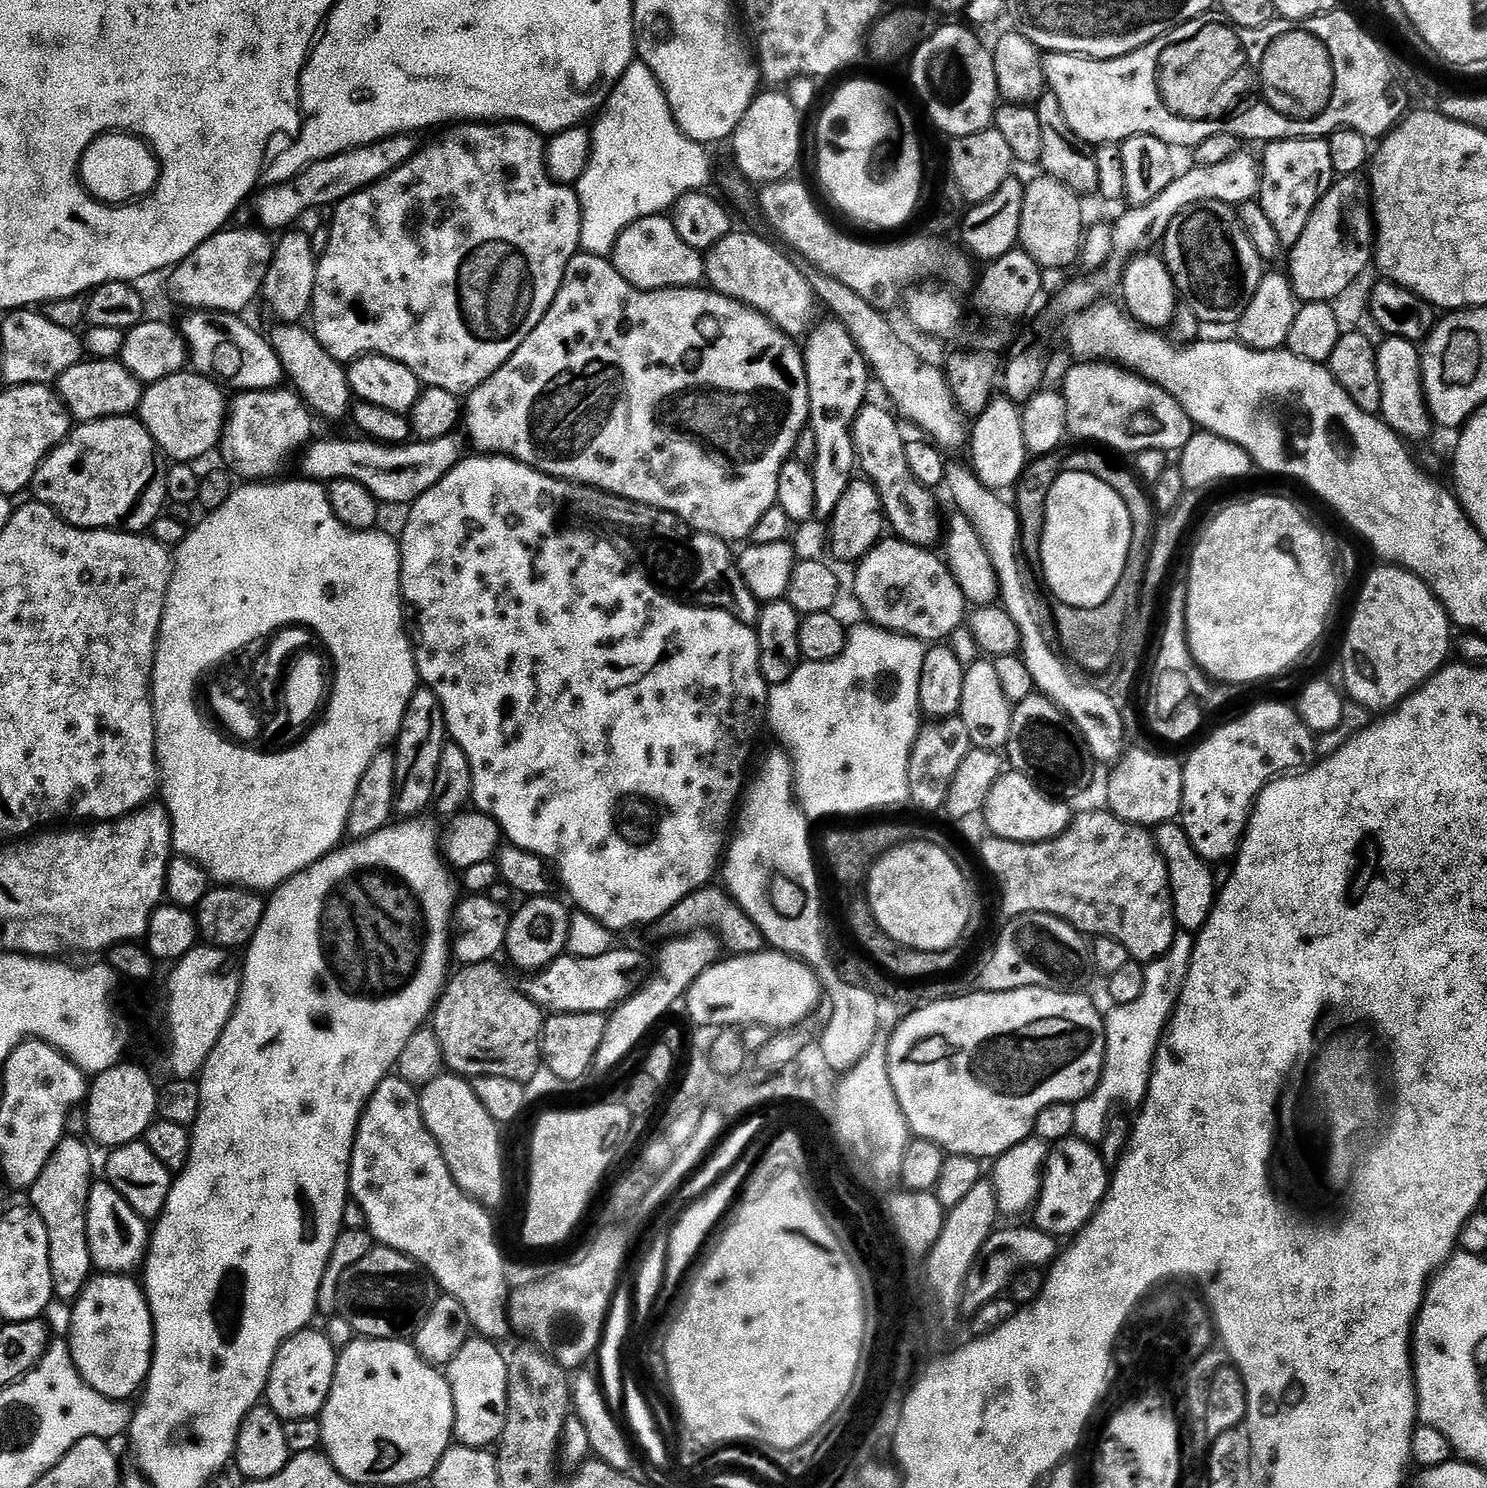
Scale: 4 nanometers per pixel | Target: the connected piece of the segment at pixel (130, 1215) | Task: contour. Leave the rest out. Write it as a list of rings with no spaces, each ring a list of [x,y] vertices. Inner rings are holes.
[[[106,1182],[93,1183],[84,1217],[93,1269],[104,1274],[128,1274],[135,1264],[137,1267],[143,1261],[150,1239],[149,1225],[124,1201],[118,1190],[114,1190],[114,1186]]]

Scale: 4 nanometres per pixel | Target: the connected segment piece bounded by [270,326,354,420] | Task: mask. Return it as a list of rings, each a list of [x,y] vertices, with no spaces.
[[[280,326],[270,335],[270,343],[276,352],[284,375],[290,381],[301,400],[317,417],[325,416],[328,420],[340,420],[349,415],[350,405],[354,397],[348,384],[348,374],[345,365],[335,360],[320,343],[318,338],[304,326]]]

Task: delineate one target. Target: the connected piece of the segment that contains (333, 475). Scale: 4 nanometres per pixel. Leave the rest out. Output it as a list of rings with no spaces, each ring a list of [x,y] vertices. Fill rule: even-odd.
[[[453,434],[446,438],[434,438],[433,440],[416,440],[407,444],[377,444],[375,440],[367,438],[355,438],[356,440],[319,440],[313,439],[299,453],[300,456],[300,472],[301,477],[317,482],[331,482],[333,480],[353,480],[362,486],[366,486],[366,490],[370,490],[370,494],[381,505],[387,504],[404,504],[411,505],[412,501],[417,500],[426,490],[430,490],[442,478],[446,478],[446,474],[450,474],[450,470],[454,470],[454,466],[465,459],[464,444],[466,448],[466,440],[463,435]]]

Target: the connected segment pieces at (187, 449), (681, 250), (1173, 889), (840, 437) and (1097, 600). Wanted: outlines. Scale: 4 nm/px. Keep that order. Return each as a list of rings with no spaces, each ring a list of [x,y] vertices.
[[[191,370],[175,372],[173,376],[162,378],[147,385],[140,393],[138,419],[144,423],[146,430],[154,438],[157,449],[164,452],[172,462],[196,462],[199,456],[215,449],[220,442],[220,434],[226,419],[226,400],[220,397],[221,389],[204,376],[197,376]]]
[[[664,214],[647,216],[631,224],[612,248],[610,259],[618,274],[622,274],[630,286],[641,288],[644,292],[657,292],[663,288],[695,288],[705,279],[704,256],[678,238],[678,230],[674,230],[671,219]]]
[[[1169,822],[1167,824],[1157,824],[1154,828],[1154,843],[1157,852],[1164,860],[1165,867],[1168,868],[1168,894],[1170,897],[1170,916],[1174,921],[1177,929],[1183,930],[1188,934],[1199,933],[1204,923],[1208,920],[1208,916],[1212,913],[1218,895],[1218,880],[1212,877],[1212,872],[1205,860],[1197,854],[1194,846],[1188,840],[1183,827],[1179,823]]]
[[[828,318],[825,321],[812,330],[806,340],[808,345],[802,348],[804,376],[808,380],[808,424],[817,448],[810,463],[815,518],[801,523],[794,532],[794,551],[801,560],[819,560],[825,555],[828,543],[828,524],[825,522],[831,521],[839,499],[846,494],[846,486],[850,486],[858,468],[850,435],[851,423],[869,399],[868,364],[846,329],[837,320]]]
[[[1063,472],[1063,474],[1052,483],[1048,491],[1048,497],[1044,500],[1044,529],[1042,530],[1042,538],[1040,539],[1038,563],[1040,563],[1041,570],[1044,571],[1044,580],[1048,583],[1049,590],[1057,596],[1055,599],[1059,601],[1059,603],[1069,604],[1071,608],[1093,608],[1094,606],[1102,606],[1102,602],[1106,602],[1110,598],[1110,594],[1114,594],[1114,590],[1126,570],[1131,541],[1132,523],[1130,522],[1130,510],[1126,510],[1126,502],[1122,502],[1120,495],[1102,478],[1098,478],[1093,472]]]

